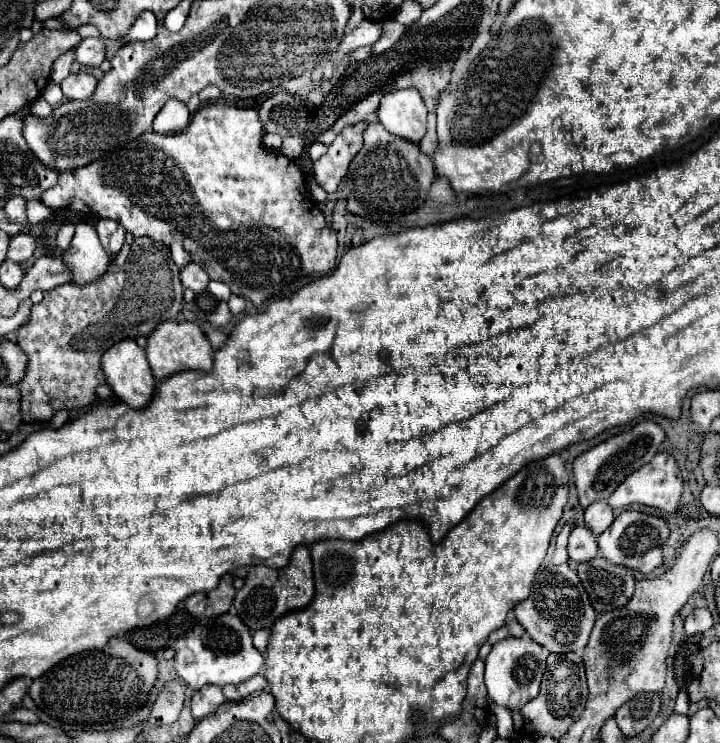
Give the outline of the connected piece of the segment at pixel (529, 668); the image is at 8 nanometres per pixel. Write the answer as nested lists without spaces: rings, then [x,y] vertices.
[[[505,638],[493,644],[493,650],[485,660],[485,686],[491,700],[509,710],[517,710],[533,700],[539,694],[547,656],[549,652],[531,638]]]

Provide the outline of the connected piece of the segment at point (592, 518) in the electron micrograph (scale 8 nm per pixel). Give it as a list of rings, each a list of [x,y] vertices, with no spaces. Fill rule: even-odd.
[[[595,502],[585,510],[585,526],[593,534],[603,534],[615,520],[615,514],[607,502]]]

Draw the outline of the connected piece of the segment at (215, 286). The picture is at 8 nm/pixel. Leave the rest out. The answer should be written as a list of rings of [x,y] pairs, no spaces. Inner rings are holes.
[[[209,282],[209,292],[219,300],[229,300],[229,296],[231,296],[229,286],[221,284],[221,282]]]

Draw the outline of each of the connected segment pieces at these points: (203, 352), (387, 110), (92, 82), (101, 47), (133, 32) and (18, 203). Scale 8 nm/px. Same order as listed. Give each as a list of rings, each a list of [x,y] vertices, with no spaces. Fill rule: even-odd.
[[[179,320],[163,322],[163,326],[159,326],[159,330],[155,330],[155,334],[147,336],[145,352],[149,354],[149,366],[151,366],[157,382],[165,380],[167,376],[181,372],[181,370],[191,370],[191,368],[211,370],[211,362],[213,362],[213,348],[211,348],[209,340],[201,332],[201,328],[193,322],[179,322]]]
[[[415,88],[391,90],[381,98],[377,118],[389,132],[419,144],[425,134],[427,108]]]
[[[85,72],[69,74],[61,82],[61,90],[63,90],[65,98],[69,98],[69,100],[87,100],[93,96],[95,88],[97,88],[97,80]]]
[[[87,38],[75,48],[77,62],[85,66],[101,66],[105,60],[105,42],[101,38]]]
[[[149,10],[139,14],[139,18],[135,20],[135,24],[131,26],[131,30],[121,36],[117,42],[121,44],[131,44],[131,42],[147,42],[151,38],[155,38],[157,34],[157,18],[155,14],[151,14]]]
[[[11,198],[5,202],[5,212],[9,214],[9,218],[13,222],[21,222],[21,224],[29,224],[27,216],[25,216],[25,198]]]

